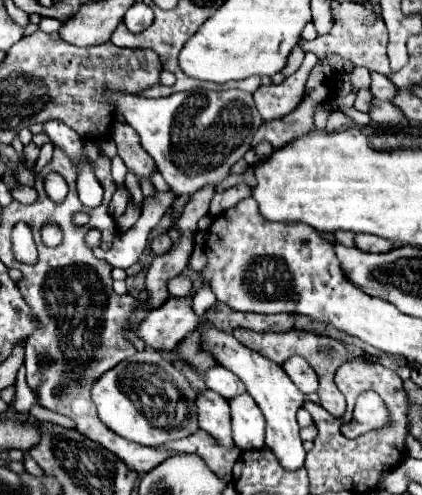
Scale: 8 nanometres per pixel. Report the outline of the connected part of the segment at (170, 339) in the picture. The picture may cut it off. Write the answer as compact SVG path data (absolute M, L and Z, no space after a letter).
M168 298L158 310L148 314L136 332L146 346L152 346L160 354L168 354L182 338L194 332L196 326L198 316L192 310L192 298Z

